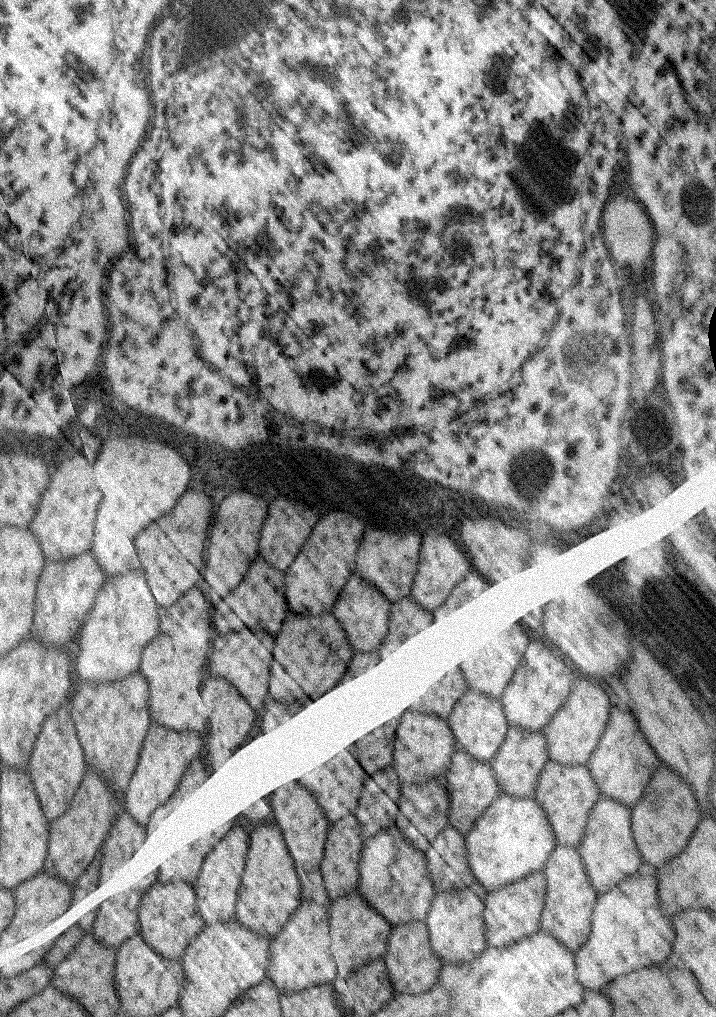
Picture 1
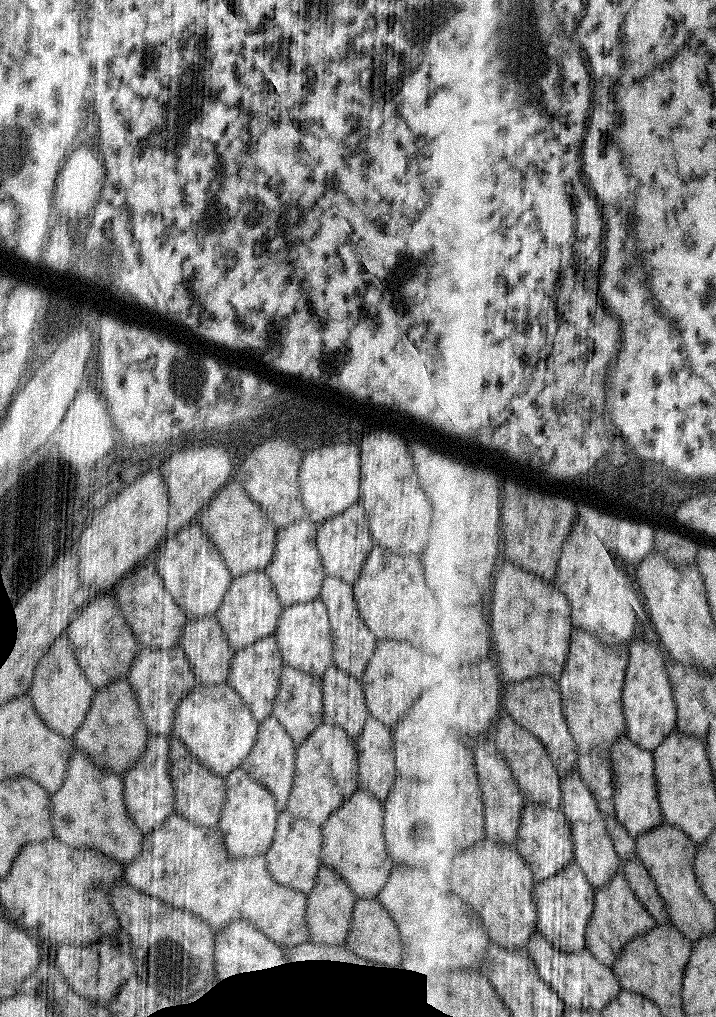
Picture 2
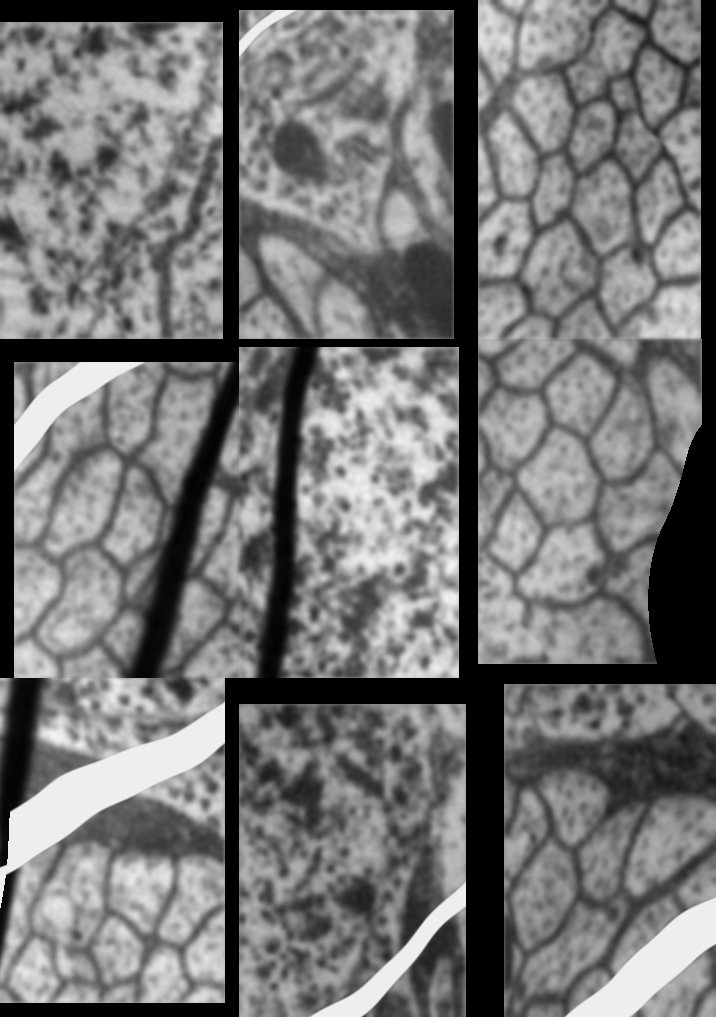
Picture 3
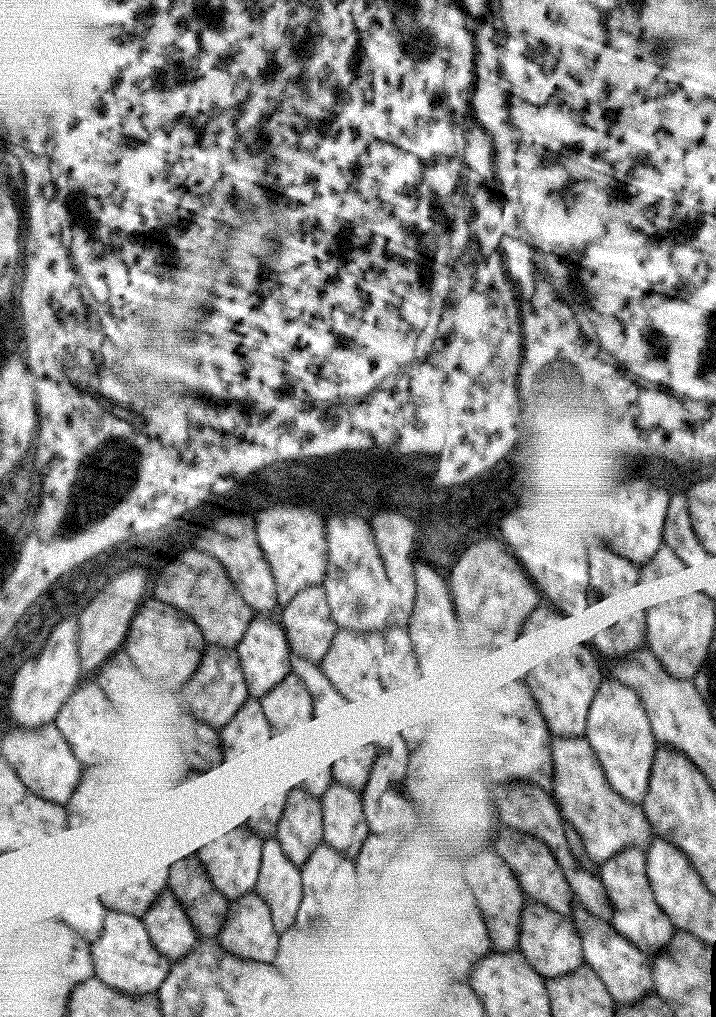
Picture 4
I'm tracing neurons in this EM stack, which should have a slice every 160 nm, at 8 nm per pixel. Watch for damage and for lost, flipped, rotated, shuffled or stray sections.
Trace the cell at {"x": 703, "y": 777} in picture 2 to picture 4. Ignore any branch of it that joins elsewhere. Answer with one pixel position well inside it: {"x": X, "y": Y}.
{"x": 679, "y": 892}

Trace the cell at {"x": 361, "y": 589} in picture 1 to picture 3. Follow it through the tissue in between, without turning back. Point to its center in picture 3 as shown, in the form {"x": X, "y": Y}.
{"x": 118, "y": 948}

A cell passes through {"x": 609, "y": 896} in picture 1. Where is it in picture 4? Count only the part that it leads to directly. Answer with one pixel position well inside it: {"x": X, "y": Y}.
{"x": 123, "y": 958}

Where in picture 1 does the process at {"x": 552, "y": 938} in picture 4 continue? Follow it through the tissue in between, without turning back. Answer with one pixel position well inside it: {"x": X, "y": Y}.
{"x": 169, "y": 917}

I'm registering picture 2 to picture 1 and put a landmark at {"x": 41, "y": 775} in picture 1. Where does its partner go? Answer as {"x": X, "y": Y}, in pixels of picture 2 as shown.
{"x": 667, "y": 717}

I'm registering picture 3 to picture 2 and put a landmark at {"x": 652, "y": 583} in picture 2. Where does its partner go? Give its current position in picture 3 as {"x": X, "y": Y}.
{"x": 624, "y": 892}

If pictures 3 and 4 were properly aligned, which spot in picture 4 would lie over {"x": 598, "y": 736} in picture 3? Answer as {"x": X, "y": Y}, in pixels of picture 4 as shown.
{"x": 619, "y": 434}

